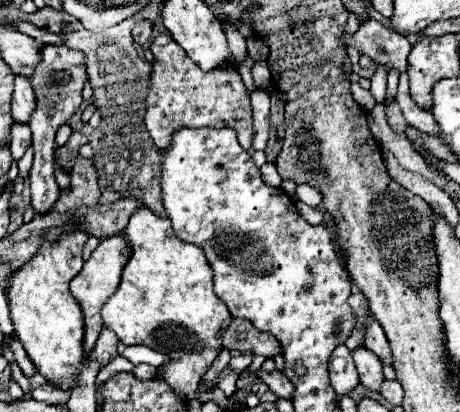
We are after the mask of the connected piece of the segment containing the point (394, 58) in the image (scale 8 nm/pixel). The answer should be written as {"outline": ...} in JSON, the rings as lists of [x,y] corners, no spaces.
{"outline":[[[373,18],[362,23],[354,35],[345,34],[342,41],[375,62],[383,63],[387,69],[397,69],[399,73],[405,73],[407,69],[411,43],[405,37],[397,37],[397,33],[389,31]]]}

